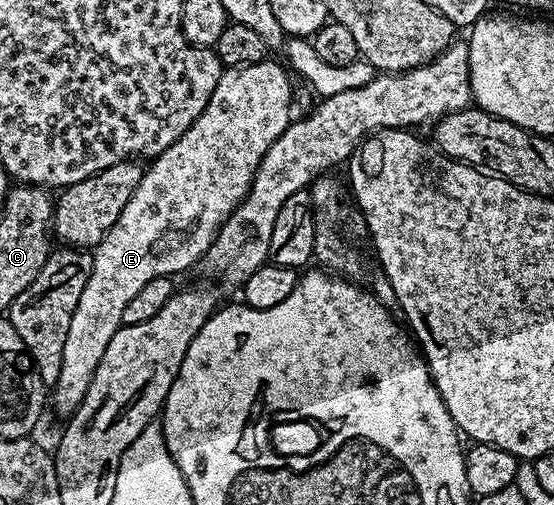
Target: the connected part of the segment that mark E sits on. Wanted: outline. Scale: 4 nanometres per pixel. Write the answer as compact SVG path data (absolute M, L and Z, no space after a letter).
M267 58L258 64L244 64L241 68L225 68L215 86L215 90L211 94L211 98L207 102L207 106L203 110L203 114L199 114L199 118L195 118L195 122L191 127L171 146L167 146L167 150L163 150L163 154L155 157L150 163L153 164L150 168L146 167L142 171L139 186L135 186L131 198L127 198L127 206L123 206L123 214L119 214L115 226L111 226L111 230L97 243L93 252L91 278L87 278L87 286L83 286L83 294L79 294L79 306L75 306L75 314L71 317L71 326L67 330L67 343L63 346L63 370L59 370L59 382L51 385L51 408L54 408L62 418L72 416L73 411L83 402L83 398L87 394L87 386L91 386L91 378L95 378L99 358L103 358L103 350L107 350L107 342L111 342L111 338L115 338L115 334L121 328L123 310L127 307L127 302L131 302L131 298L135 298L135 294L139 294L139 290L143 290L143 286L147 286L147 282L151 282L156 276L176 277L177 272L187 271L196 260L198 263L204 257L205 251L213 245L213 240L217 237L217 231L220 230L226 218L241 205L241 199L249 193L255 174L259 170L259 162L263 162L263 156L267 154L267 150L279 138L279 134L283 134L286 126L291 123L289 99L292 98L293 92L289 89L290 73L284 67L282 68L273 61L273 58Z

